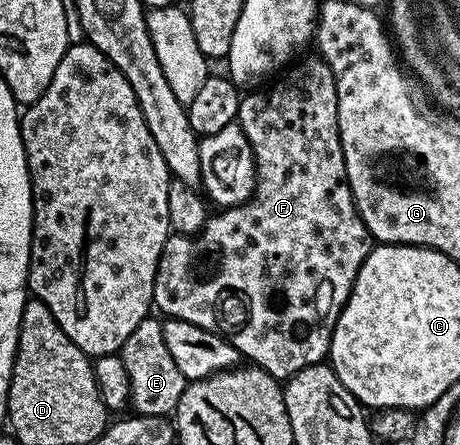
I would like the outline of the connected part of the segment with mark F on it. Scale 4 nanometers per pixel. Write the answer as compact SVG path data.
M313 56L308 58L307 61L299 60L293 67L287 68L281 76L274 79L279 79L279 81L271 80L265 87L255 88L253 91L247 92L250 93L247 97L245 94L239 100L236 124L244 131L244 135L252 147L252 155L254 156L254 195L243 205L232 205L223 208L218 211L215 217L214 214L207 216L206 224L198 233L191 236L171 235L164 243L164 251L158 260L158 270L154 280L153 304L156 309L159 309L159 311L157 310L159 314L166 313L162 315L176 321L196 323L196 327L204 327L208 331L220 335L228 343L232 343L232 347L236 347L238 354L245 358L247 362L257 365L258 368L268 371L268 375L279 379L292 378L304 367L327 360L330 352L330 340L334 334L340 311L345 307L348 295L354 286L356 275L372 248L370 232L366 224L363 223L358 208L354 205L352 191L346 181L344 153L340 147L340 135L338 134L336 79L332 75L327 62L323 61L321 56Z

